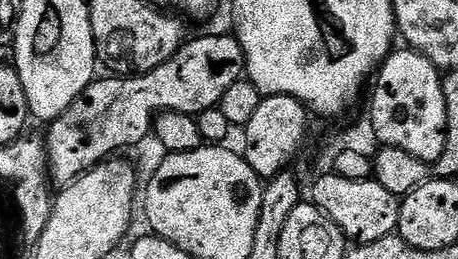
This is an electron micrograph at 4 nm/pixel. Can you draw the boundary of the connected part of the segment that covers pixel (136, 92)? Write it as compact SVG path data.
M231 32L228 33L212 33L209 37L196 37L185 40L184 44L180 46L171 59L166 63L162 63L162 67L154 67L154 71L149 73L141 73L139 75L104 75L99 79L93 80L92 84L86 87L86 91L82 91L82 95L78 95L78 99L74 99L74 103L70 103L70 107L66 107L66 111L62 111L62 115L57 117L55 121L47 126L48 137L46 136L46 148L48 150L48 176L51 184L56 187L63 187L74 183L84 173L89 173L94 166L100 164L102 161L109 160L119 149L125 151L131 150L134 145L140 142L141 139L146 138L153 132L154 122L157 113L186 113L189 115L199 115L206 112L207 109L214 109L219 106L222 95L226 95L228 88L232 86L235 81L241 80L245 76L246 66L244 64L244 52L240 46L240 41Z

